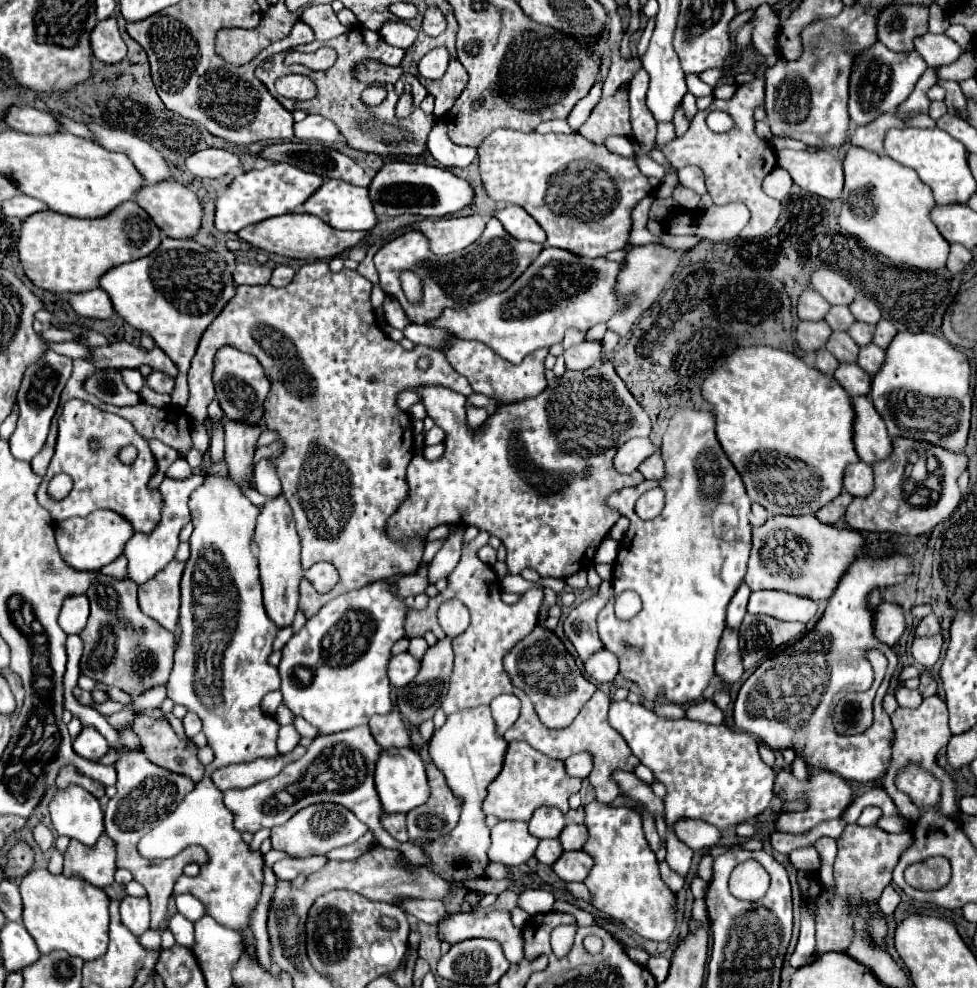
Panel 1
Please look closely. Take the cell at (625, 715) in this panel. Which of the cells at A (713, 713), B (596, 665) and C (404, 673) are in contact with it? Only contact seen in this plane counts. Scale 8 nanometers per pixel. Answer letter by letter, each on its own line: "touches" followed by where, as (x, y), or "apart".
A: touches (702, 721)
B: apart
C: apart

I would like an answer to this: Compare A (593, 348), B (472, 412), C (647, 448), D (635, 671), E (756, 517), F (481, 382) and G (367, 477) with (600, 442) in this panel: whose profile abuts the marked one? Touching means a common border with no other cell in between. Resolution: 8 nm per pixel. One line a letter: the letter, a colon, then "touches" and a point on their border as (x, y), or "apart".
A: touches (584, 369)
B: touches (467, 421)
C: touches (621, 446)
D: touches (617, 490)
E: apart
F: touches (525, 398)
G: touches (398, 509)

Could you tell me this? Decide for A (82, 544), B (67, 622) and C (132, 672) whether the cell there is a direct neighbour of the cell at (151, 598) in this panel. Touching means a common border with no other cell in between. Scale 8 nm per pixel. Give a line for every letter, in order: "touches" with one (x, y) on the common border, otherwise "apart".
A: apart
B: apart
C: touches (150, 616)

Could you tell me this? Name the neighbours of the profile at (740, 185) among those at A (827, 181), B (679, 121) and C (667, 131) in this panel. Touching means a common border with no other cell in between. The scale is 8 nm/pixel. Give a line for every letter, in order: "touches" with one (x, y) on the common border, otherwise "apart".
A: touches (776, 159)
B: touches (686, 130)
C: touches (667, 142)

